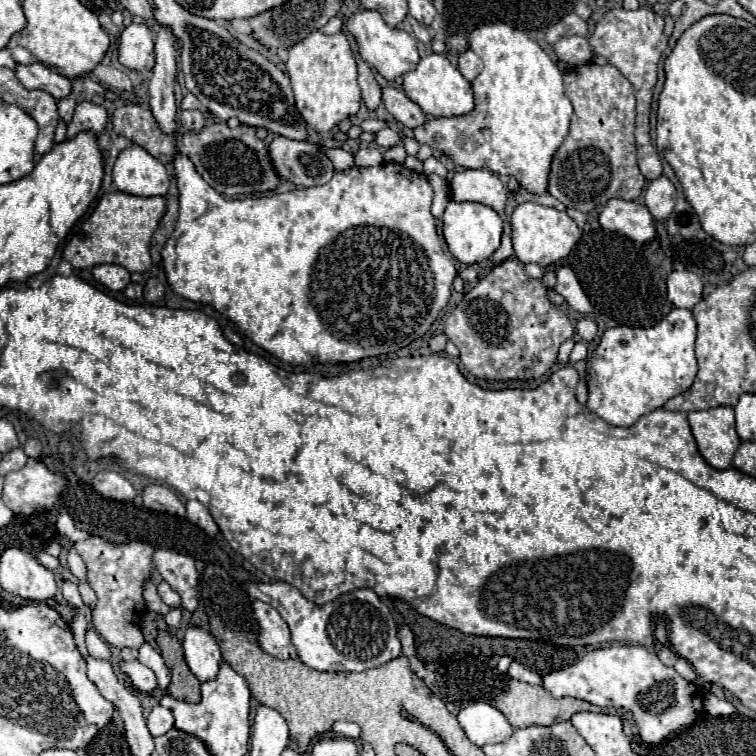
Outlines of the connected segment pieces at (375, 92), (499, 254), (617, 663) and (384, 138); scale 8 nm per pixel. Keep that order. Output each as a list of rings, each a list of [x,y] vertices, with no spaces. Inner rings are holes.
[[[354,52],[354,56],[356,56],[356,64],[358,64],[358,84],[362,88],[362,102],[368,106],[368,110],[376,110],[380,104],[382,88],[376,82],[372,68],[360,58],[360,52]]]
[[[504,220],[504,234],[502,234],[502,246],[494,252],[494,256],[486,262],[488,266],[494,266],[494,264],[500,264],[504,260],[508,260],[510,256],[514,254],[514,248],[512,248],[512,236],[510,236],[510,220]]]
[[[640,645],[590,650],[576,664],[546,674],[542,686],[556,698],[572,696],[600,708],[628,708],[638,724],[640,738],[648,744],[658,744],[670,732],[690,726],[696,714],[704,712],[704,700],[696,694],[696,686],[684,680],[674,668],[664,666],[655,650]]]
[[[382,128],[380,132],[376,132],[376,138],[374,138],[374,142],[378,144],[378,146],[384,146],[384,148],[392,148],[396,142],[400,140],[400,136],[398,136],[398,132],[394,132],[392,128]]]

